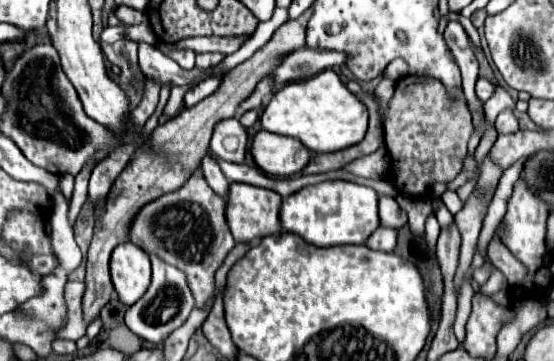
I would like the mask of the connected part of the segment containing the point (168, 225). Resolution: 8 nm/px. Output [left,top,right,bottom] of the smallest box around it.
[130,169,236,307]

